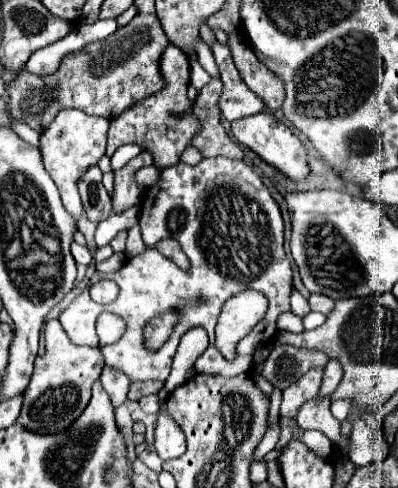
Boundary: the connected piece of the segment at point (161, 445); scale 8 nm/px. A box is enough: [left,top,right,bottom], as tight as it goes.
[155,388,185,460]

